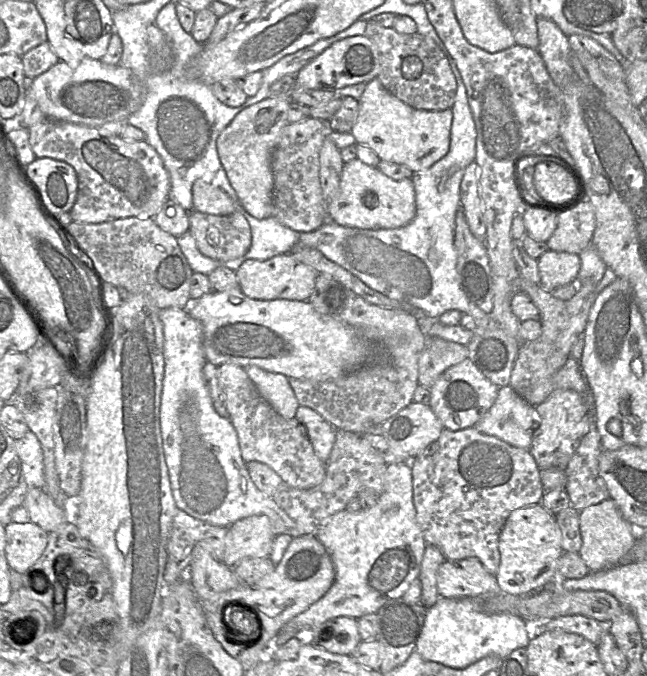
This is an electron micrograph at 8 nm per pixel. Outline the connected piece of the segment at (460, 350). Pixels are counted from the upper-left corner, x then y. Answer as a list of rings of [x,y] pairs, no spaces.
[[[438,337],[428,338],[419,358],[419,385],[430,389],[448,368],[468,358],[468,348]]]

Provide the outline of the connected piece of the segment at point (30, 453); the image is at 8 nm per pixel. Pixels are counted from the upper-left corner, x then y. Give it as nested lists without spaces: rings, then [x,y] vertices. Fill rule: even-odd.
[[[31,431],[15,441],[17,454],[21,462],[21,477],[29,488],[44,489],[44,464],[41,444],[37,436]]]

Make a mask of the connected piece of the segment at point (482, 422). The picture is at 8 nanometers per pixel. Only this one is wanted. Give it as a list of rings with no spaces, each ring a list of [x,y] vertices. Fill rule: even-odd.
[[[507,385],[499,388],[495,402],[474,427],[483,434],[495,436],[512,446],[528,450],[538,425],[539,417],[535,406],[527,403]]]

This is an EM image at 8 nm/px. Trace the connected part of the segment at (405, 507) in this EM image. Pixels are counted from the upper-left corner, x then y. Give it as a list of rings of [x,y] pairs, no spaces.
[[[403,462],[389,464],[384,475],[383,491],[378,496],[377,504],[356,512],[345,509],[327,517],[320,525],[316,538],[332,559],[335,580],[323,597],[306,611],[292,618],[282,630],[311,632],[324,622],[339,616],[359,619],[364,615],[377,613],[387,601],[401,598],[410,584],[419,577],[426,548],[426,542],[416,520],[410,464]]]

